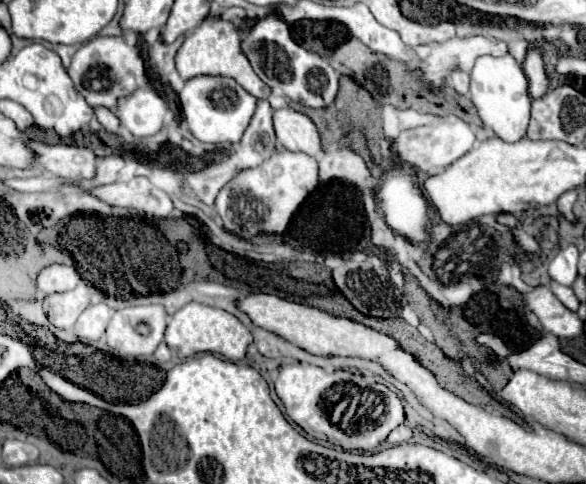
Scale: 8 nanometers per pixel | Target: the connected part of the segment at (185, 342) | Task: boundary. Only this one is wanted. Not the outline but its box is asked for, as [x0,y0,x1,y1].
[165,302,253,362]

